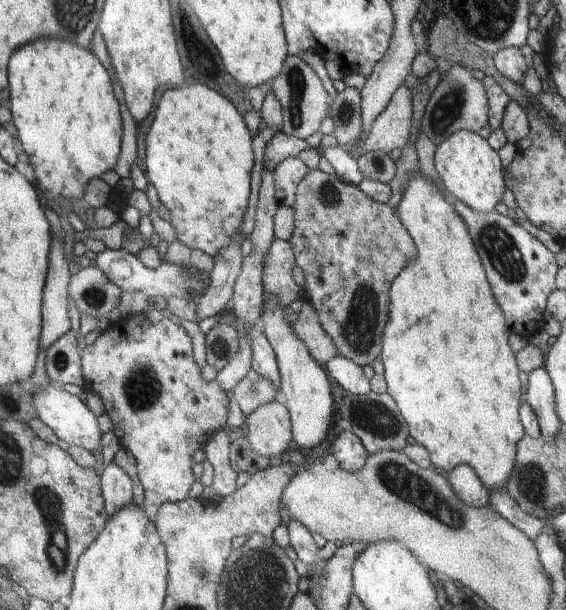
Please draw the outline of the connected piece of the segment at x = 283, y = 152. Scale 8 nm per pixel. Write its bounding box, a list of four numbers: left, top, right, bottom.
[263,132,307,173]

